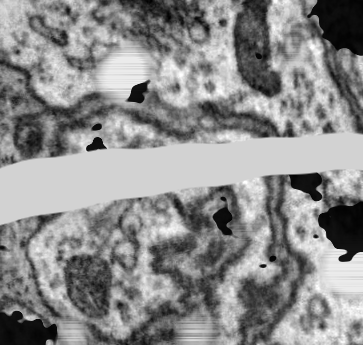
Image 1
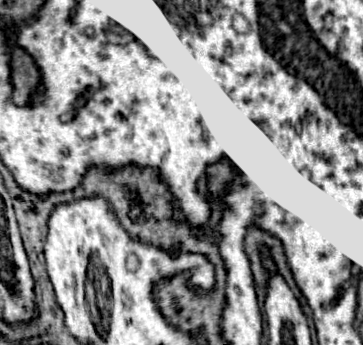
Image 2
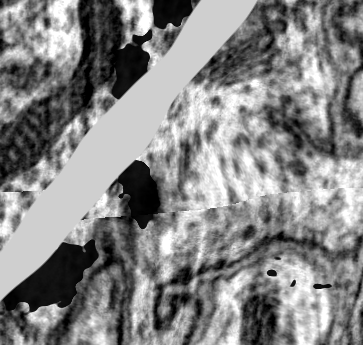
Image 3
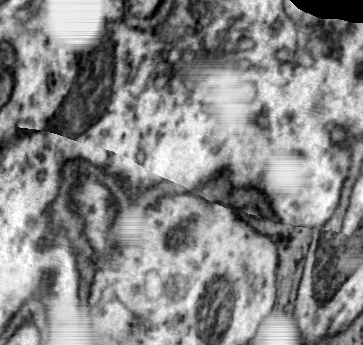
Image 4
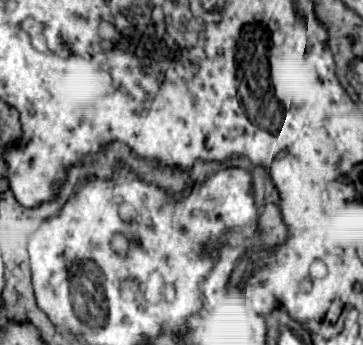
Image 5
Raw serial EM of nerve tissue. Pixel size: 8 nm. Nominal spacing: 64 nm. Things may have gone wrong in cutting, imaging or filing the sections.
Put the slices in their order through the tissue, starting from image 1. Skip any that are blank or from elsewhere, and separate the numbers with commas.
1, 5, 4, 2, 3

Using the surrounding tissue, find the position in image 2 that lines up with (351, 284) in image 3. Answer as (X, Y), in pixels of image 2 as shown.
(30, 238)

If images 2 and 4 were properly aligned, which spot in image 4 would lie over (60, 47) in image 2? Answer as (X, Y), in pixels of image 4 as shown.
(283, 81)

